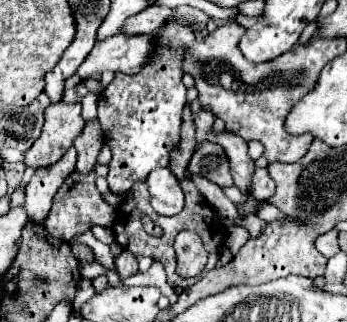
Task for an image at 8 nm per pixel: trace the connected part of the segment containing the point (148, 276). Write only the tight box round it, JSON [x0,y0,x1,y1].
[120,261,179,305]

